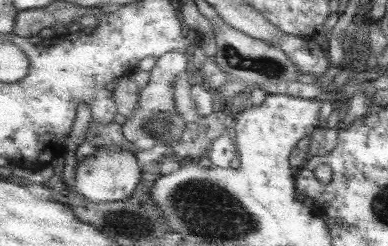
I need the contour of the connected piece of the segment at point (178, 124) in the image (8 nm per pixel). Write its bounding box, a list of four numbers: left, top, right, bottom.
[122,50,189,153]

